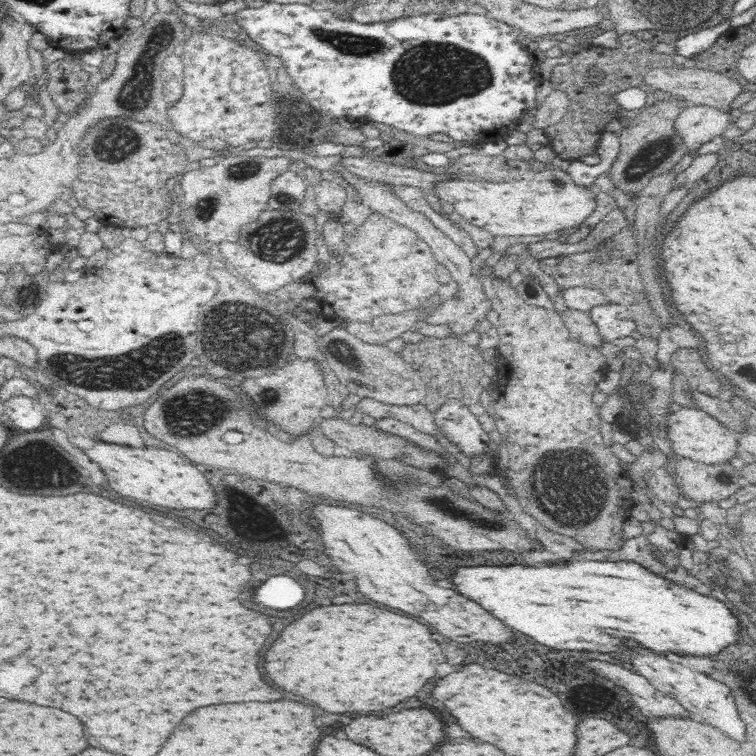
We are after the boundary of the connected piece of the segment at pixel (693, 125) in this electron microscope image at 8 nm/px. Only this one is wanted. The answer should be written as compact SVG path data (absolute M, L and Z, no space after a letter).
M689 104L675 120L675 129L687 149L699 149L733 125L730 112Z

